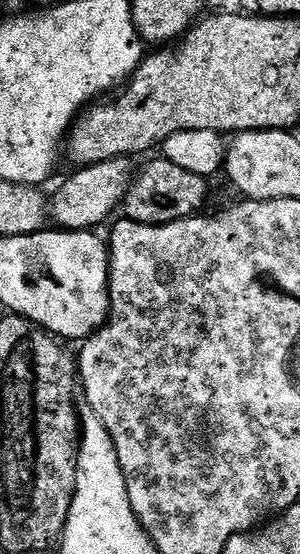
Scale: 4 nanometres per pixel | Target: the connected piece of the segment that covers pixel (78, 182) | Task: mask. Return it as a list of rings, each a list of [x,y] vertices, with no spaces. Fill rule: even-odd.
[[[122,156],[100,164],[88,164],[75,170],[75,173],[56,190],[55,197],[50,197],[50,223],[59,230],[86,232],[98,229],[98,224],[105,223],[107,219],[110,221],[120,211],[123,198],[131,185],[131,164],[132,161],[128,157]]]

